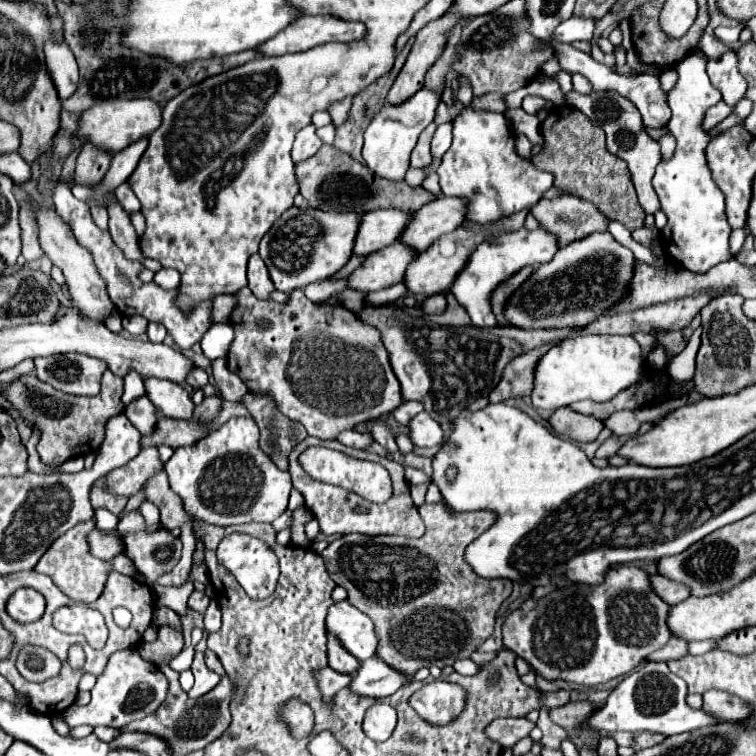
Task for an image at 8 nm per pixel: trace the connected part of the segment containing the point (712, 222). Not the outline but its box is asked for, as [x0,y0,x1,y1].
[653,56,733,274]

